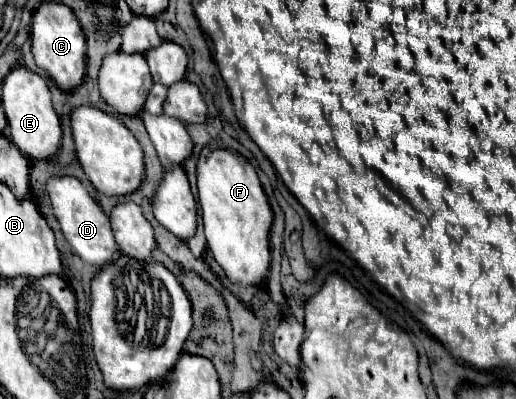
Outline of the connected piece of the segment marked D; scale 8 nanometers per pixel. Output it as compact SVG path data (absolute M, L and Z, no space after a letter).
M51 178L47 184L49 196L51 196L51 206L53 212L61 224L61 232L65 236L65 240L69 242L71 250L87 264L93 266L105 266L109 262L113 262L115 254L119 252L117 242L113 238L111 232L111 224L107 214L101 210L101 206L91 198L91 194L83 188L83 184L77 178Z

